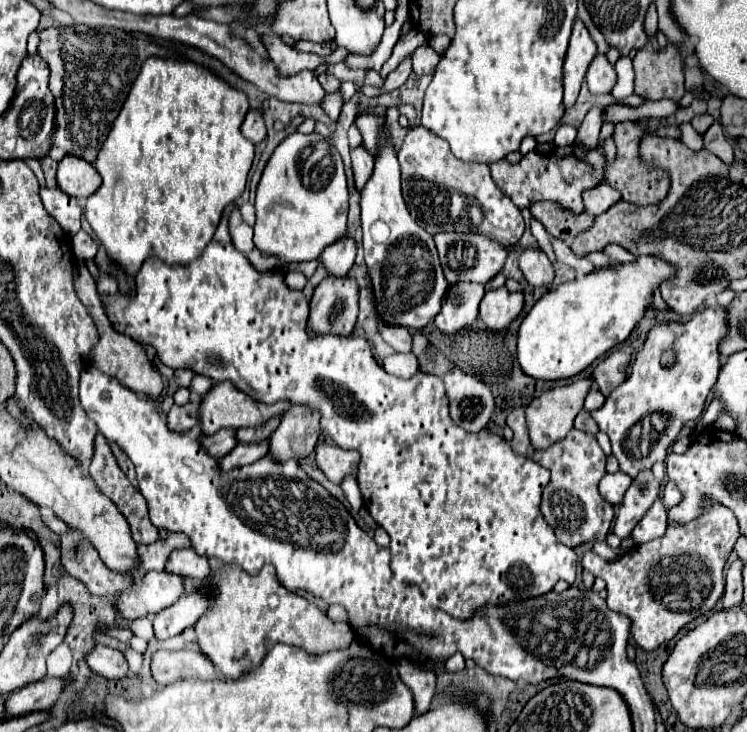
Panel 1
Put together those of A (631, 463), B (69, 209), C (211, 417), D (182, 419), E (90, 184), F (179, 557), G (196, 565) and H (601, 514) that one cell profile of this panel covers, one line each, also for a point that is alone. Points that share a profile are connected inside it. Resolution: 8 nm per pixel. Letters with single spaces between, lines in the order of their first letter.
A
B
C
D
E
F G
H

